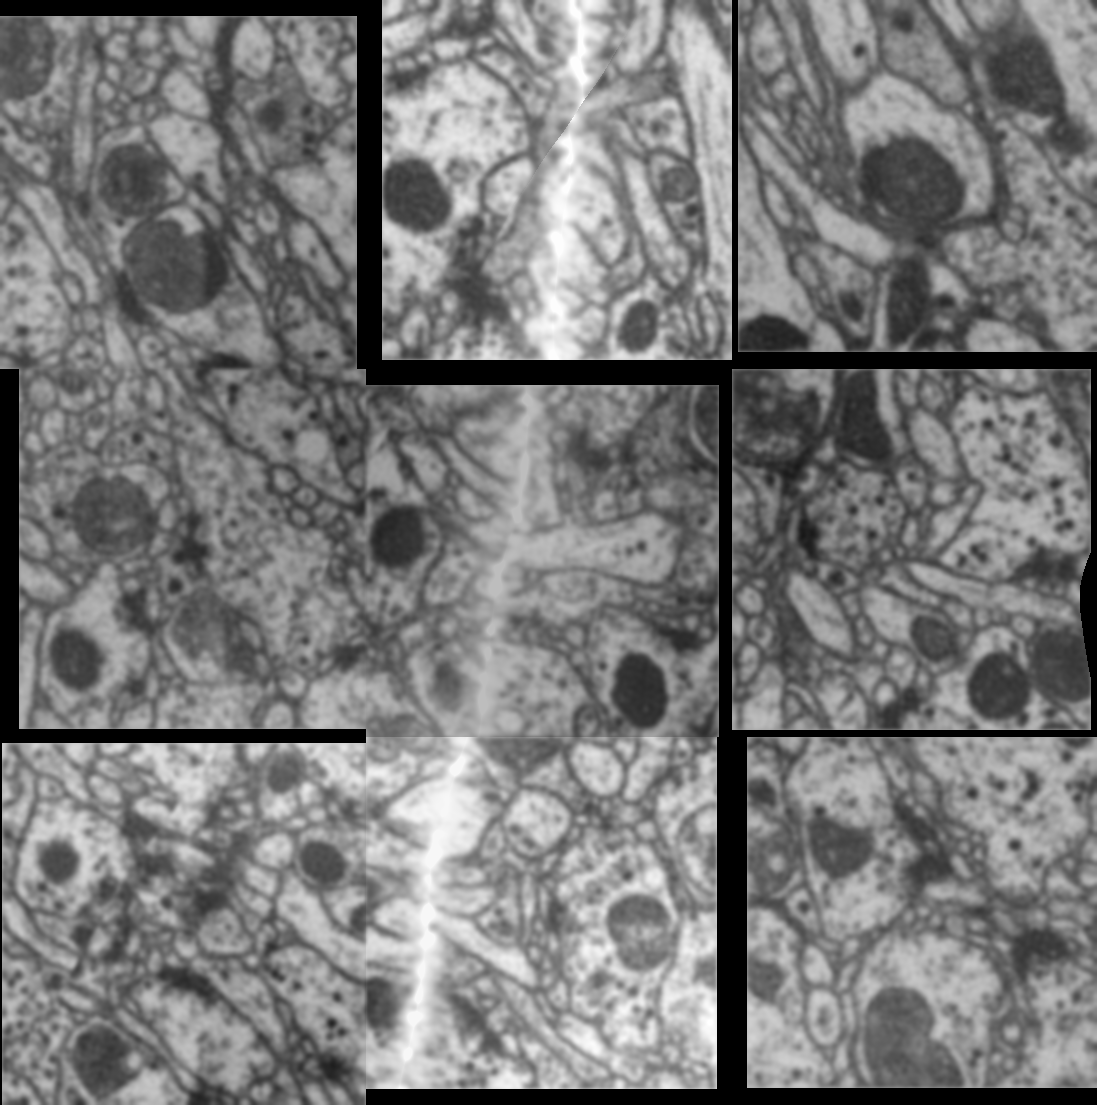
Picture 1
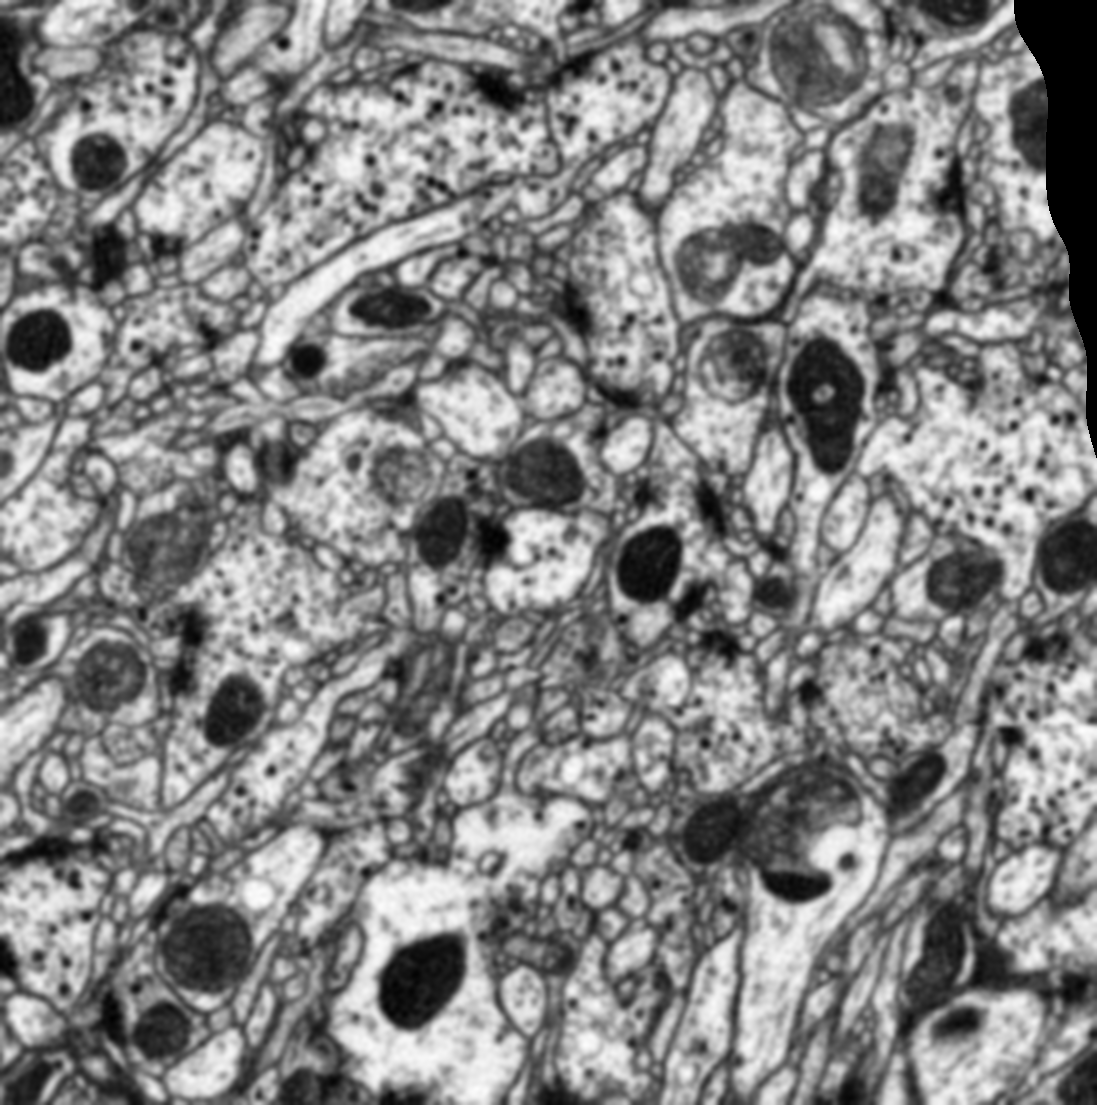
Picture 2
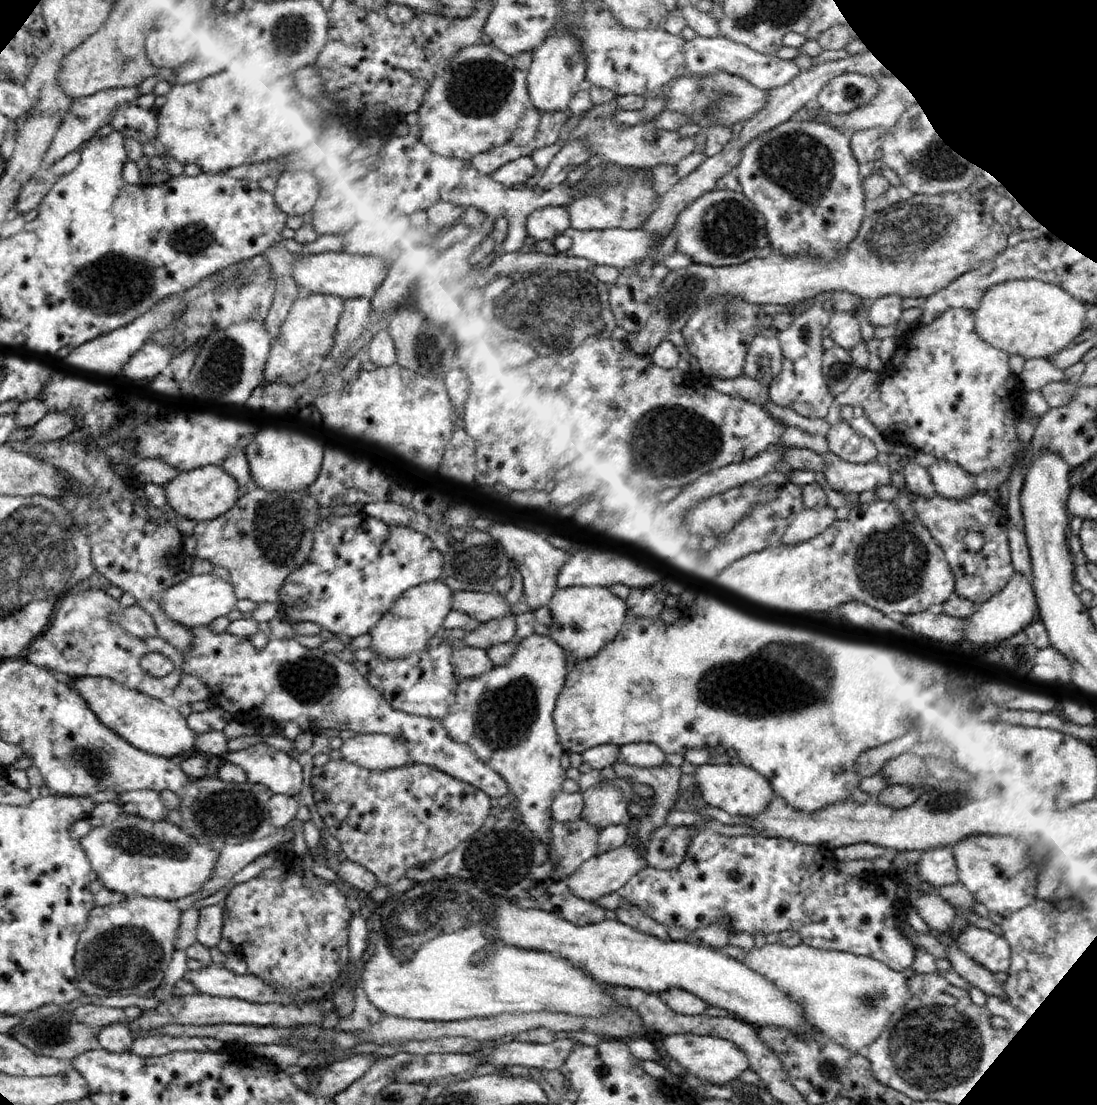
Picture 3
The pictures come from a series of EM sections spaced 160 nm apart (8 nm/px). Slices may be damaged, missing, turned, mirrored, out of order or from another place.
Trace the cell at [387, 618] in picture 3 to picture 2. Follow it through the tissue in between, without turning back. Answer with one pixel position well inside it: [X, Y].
[514, 630]

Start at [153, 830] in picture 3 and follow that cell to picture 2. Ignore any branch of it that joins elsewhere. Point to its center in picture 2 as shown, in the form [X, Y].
[858, 573]

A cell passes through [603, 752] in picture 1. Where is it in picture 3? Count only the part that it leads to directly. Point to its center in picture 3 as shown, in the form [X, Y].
[196, 599]

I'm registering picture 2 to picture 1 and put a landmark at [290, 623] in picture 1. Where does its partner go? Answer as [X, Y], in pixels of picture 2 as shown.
[250, 561]

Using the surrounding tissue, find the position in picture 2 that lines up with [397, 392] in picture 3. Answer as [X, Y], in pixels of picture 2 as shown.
[320, 469]

